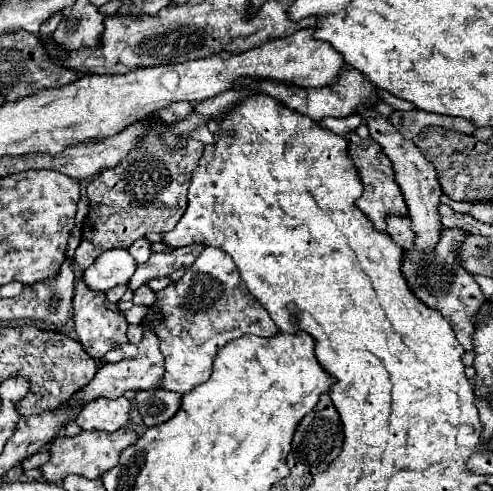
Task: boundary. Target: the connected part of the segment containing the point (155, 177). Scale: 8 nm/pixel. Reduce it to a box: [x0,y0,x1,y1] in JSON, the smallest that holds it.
[74,132,204,270]

